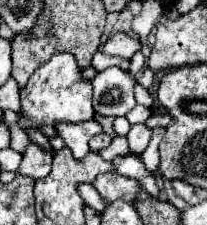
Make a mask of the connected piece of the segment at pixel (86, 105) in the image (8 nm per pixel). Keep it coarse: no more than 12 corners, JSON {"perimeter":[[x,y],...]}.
{"perimeter":[[56,53],[20,91],[18,125],[94,119],[92,83]]}

